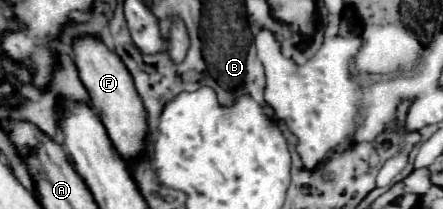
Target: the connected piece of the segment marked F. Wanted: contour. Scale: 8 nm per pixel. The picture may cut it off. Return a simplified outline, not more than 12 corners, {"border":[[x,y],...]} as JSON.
{"border":[[72,49],[92,109],[124,161],[146,151],[148,113],[120,57]]}

